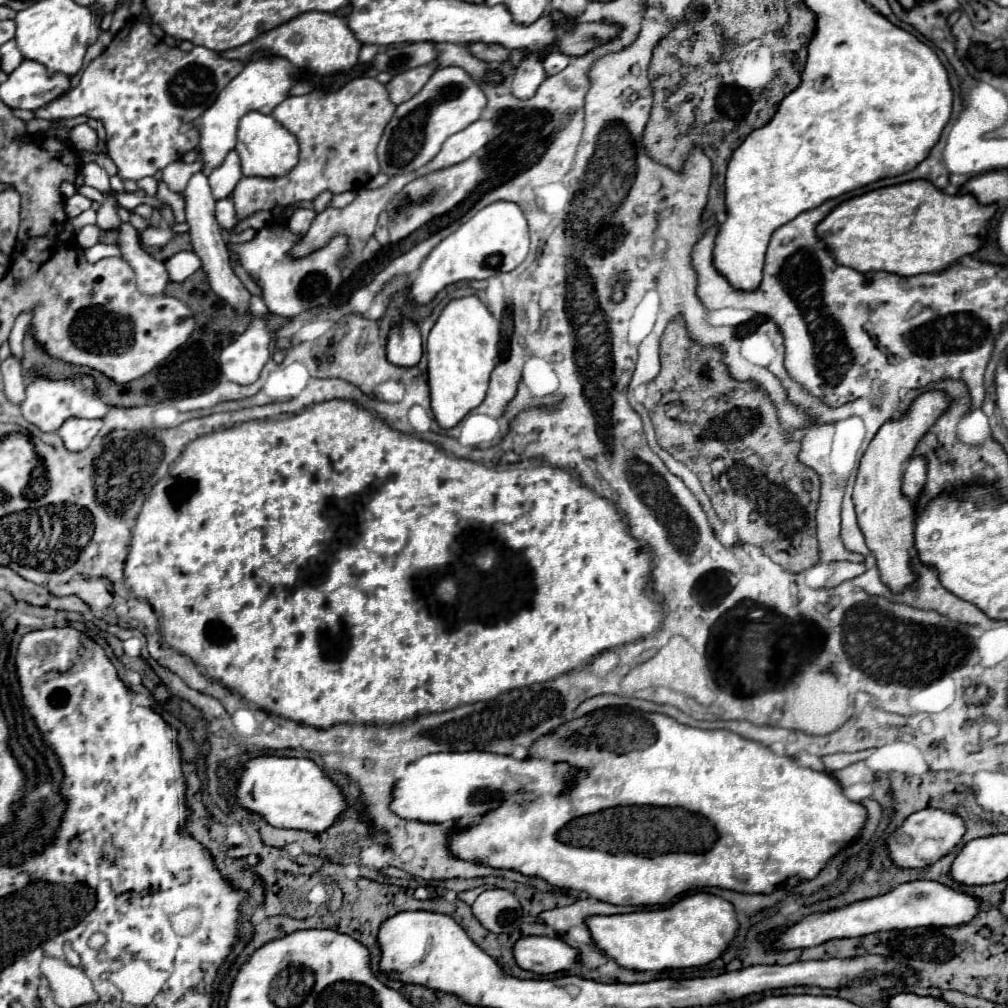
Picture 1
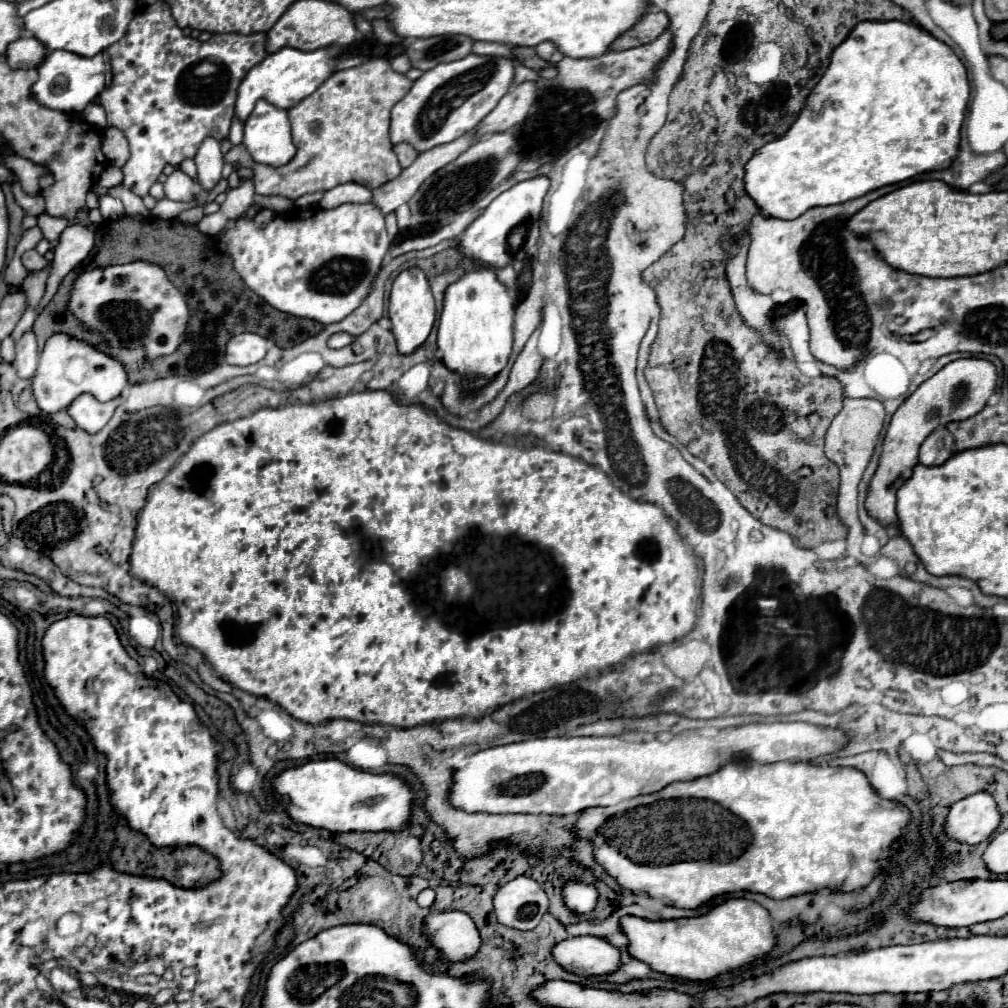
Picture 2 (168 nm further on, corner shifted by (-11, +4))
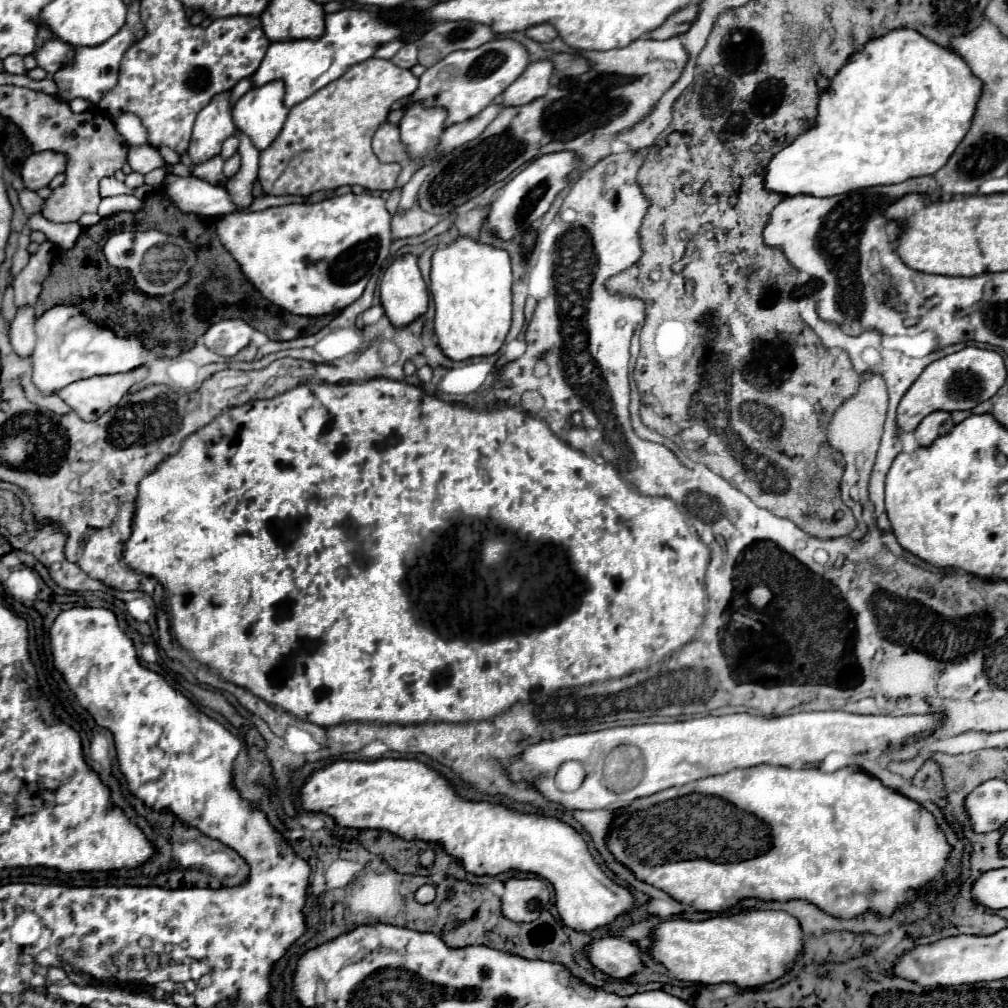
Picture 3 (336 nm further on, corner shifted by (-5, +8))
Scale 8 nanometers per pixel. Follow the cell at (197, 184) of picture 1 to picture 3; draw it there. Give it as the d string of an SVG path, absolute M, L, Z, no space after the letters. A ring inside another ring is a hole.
M228 92L216 96L194 122L194 132L188 148L188 156L194 164L208 162L220 154L222 142L236 132L232 112L228 108Z

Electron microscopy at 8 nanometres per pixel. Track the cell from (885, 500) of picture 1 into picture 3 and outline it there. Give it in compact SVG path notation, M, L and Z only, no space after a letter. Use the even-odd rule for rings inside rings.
M968 346L960 352L954 352L950 356L944 356L936 362L932 362L910 386L910 390L904 394L904 398L898 404L896 412L896 426L900 432L912 432L922 418L926 418L932 412L954 412L954 410L972 410L980 402L992 398L998 388L1006 380L1006 368L1004 360L994 350L982 350L976 346Z

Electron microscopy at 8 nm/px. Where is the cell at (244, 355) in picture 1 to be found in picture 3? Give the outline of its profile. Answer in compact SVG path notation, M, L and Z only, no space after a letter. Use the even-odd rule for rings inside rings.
M224 320L224 322L212 324L206 330L206 334L202 336L202 344L224 358L232 358L250 344L252 334L254 334L254 328L250 328L246 322Z

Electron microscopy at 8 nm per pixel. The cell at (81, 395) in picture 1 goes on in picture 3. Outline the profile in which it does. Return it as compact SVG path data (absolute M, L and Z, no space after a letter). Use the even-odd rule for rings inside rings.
M50 308L36 320L36 346L32 354L34 386L44 394L56 394L64 386L92 376L108 376L118 372L130 372L144 366L150 360L150 352L142 346L142 338L120 338L108 328L96 326L78 308Z

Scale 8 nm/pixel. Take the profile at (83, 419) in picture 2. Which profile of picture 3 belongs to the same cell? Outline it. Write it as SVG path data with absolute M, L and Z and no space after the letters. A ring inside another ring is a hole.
M136 368L126 374L92 376L68 384L58 396L86 422L98 420L104 412L120 402L128 388L146 378L146 368Z

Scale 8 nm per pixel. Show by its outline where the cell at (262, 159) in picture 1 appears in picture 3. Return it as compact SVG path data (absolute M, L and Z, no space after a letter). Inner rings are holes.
M270 82L270 84L264 84L262 88L248 90L236 102L236 106L232 110L236 130L246 134L258 150L266 150L278 138L278 134L280 134L280 130L282 130L282 126L286 122L288 108L282 104L282 96L284 96L284 84L282 82Z

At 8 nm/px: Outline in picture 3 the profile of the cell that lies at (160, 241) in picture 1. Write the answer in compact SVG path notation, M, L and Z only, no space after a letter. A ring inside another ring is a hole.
M236 132L236 136L240 138L238 154L242 158L242 164L240 164L240 170L232 178L228 178L226 190L228 190L230 200L242 210L242 208L250 208L250 204L254 202L252 188L254 188L254 182L256 182L258 154L260 152L252 146L248 136L244 136L242 132Z

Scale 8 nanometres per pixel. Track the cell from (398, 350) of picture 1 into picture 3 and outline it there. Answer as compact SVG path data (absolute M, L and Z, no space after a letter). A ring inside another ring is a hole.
M412 254L396 258L390 268L384 272L382 282L380 282L380 300L382 308L394 328L406 328L414 320L418 320L426 310L428 310L428 290L422 280L420 268L418 268L418 258Z

